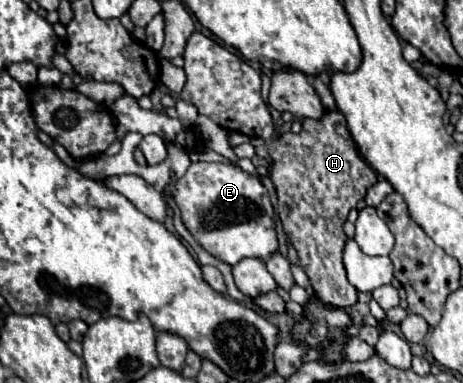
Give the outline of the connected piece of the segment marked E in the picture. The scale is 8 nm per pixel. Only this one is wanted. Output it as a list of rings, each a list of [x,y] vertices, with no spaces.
[[[193,162],[185,176],[163,192],[175,200],[181,220],[195,242],[215,258],[233,266],[247,256],[265,260],[277,252],[279,242],[267,188],[241,168],[221,162]]]

